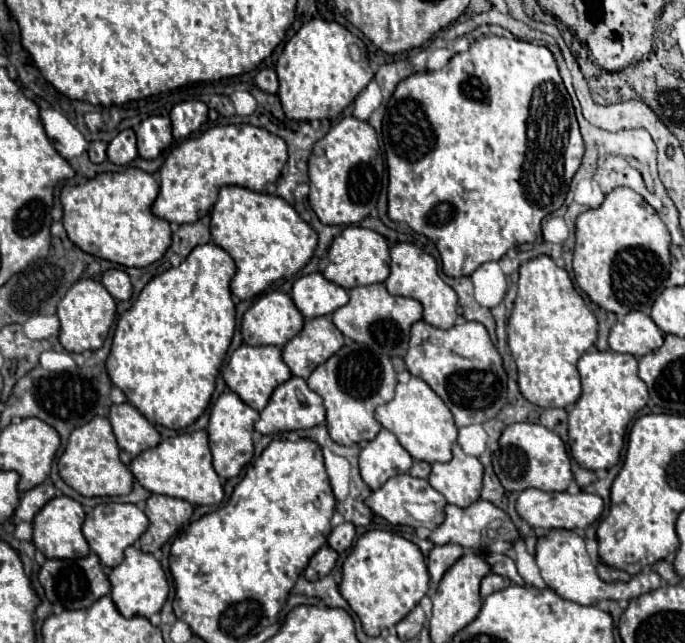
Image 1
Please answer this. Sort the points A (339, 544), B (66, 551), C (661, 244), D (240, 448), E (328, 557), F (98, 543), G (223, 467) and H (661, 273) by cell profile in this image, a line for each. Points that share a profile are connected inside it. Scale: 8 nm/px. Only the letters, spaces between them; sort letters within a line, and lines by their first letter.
A
B
C H
D G
E
F

